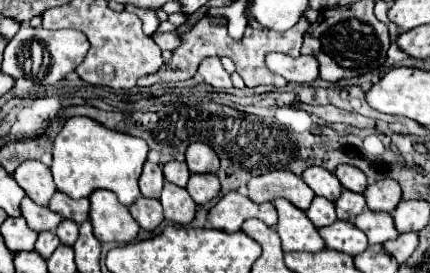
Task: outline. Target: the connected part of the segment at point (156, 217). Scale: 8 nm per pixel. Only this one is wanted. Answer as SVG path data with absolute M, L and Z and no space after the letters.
M140 197L128 209L130 209L132 217L138 221L138 225L142 229L146 229L146 231L154 231L162 223L162 219L164 219L158 199L144 199L144 197Z

